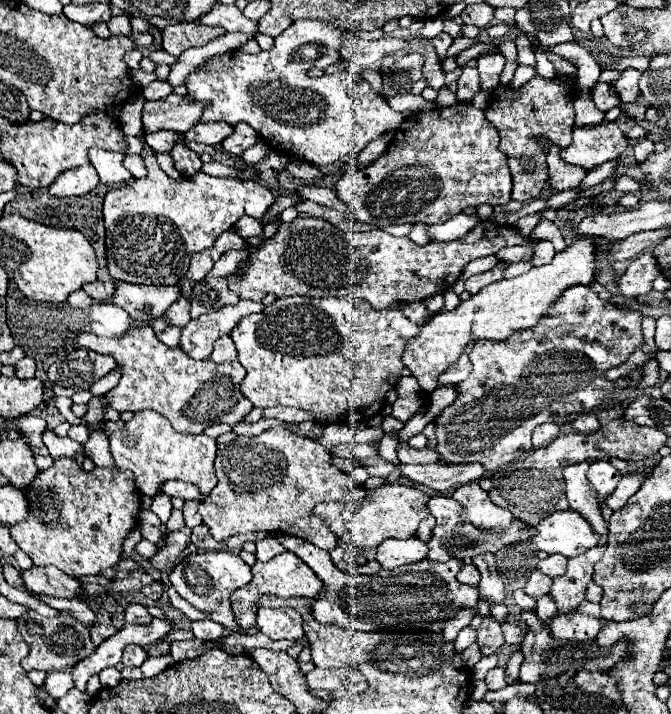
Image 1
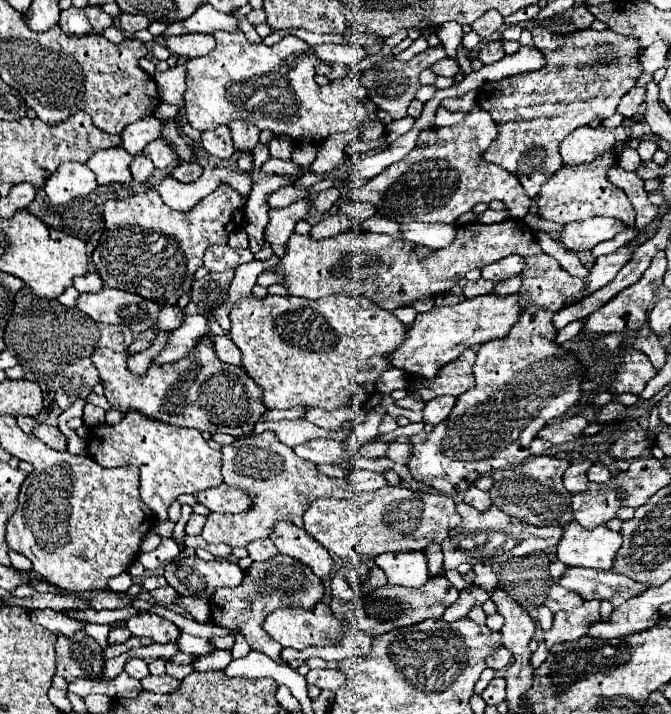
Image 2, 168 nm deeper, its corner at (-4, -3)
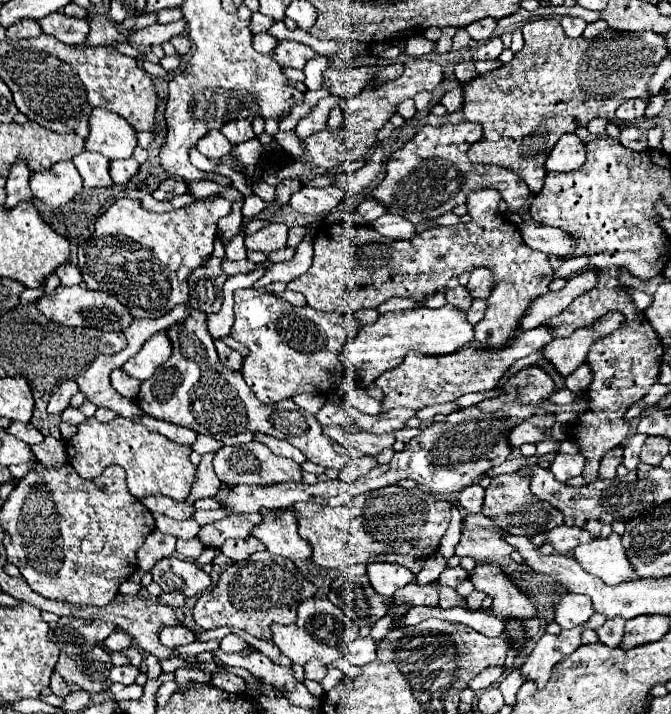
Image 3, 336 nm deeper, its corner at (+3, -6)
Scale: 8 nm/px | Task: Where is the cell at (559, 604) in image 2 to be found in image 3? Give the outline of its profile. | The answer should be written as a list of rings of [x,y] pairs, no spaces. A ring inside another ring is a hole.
[[[566,592],[560,596],[560,602],[554,610],[554,620],[560,624],[560,628],[574,628],[586,622],[592,614],[592,600],[588,596]]]

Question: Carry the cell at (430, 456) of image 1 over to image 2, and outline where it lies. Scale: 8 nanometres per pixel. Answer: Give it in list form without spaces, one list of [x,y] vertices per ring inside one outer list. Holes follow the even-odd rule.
[[[393,441],[393,443],[389,443],[389,449],[387,449],[385,457],[391,459],[391,461],[395,461],[395,463],[405,463],[409,459],[409,451],[411,451],[411,445]]]

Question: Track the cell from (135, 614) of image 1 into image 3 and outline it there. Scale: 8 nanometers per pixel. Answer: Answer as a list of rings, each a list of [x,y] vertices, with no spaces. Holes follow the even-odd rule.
[[[164,626],[164,628],[160,628],[158,636],[160,636],[160,642],[164,646],[168,646],[168,648],[190,644],[190,642],[196,640],[194,634],[188,628],[184,628],[184,626]]]

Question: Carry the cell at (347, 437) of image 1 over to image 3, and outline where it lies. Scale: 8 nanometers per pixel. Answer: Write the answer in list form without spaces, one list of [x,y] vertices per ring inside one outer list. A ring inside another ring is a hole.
[[[256,434],[256,440],[260,440],[262,444],[266,444],[276,456],[290,458],[290,460],[294,460],[294,462],[298,462],[298,464],[306,462],[304,454],[300,454],[300,450],[294,448],[292,444],[288,444],[288,442],[280,442],[280,440],[276,440],[276,438],[268,438],[266,434]]]

